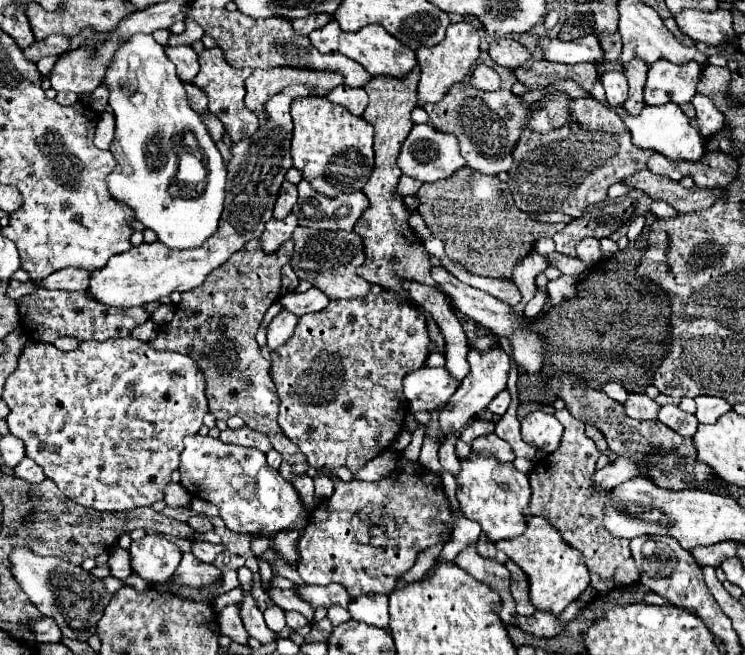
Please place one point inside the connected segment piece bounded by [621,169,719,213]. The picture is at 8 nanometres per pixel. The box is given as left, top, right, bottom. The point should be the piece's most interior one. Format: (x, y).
(659, 188)

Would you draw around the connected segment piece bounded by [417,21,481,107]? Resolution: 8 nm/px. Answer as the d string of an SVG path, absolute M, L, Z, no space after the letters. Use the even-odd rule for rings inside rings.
M451 23L447 29L445 39L435 45L435 47L421 47L417 49L417 65L421 69L421 81L419 81L419 107L425 103L437 103L439 99L445 97L449 87L453 83L459 83L465 79L467 73L475 67L475 61L479 57L479 45L481 45L481 35L477 29L467 23Z

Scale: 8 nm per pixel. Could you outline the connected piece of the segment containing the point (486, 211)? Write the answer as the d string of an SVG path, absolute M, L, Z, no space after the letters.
M469 167L459 169L451 179L423 183L417 199L417 211L429 231L443 241L445 255L469 273L493 279L511 279L515 265L533 251L537 239L553 237L565 227L565 223L541 223L527 217L515 207L507 183Z

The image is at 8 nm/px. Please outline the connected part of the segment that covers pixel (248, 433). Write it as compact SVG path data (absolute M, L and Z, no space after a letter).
M241 427L241 429L225 429L221 431L221 441L229 443L229 445L241 445L241 447L251 447L251 449L259 449L261 453L271 451L271 443L265 435L249 429L249 427Z

